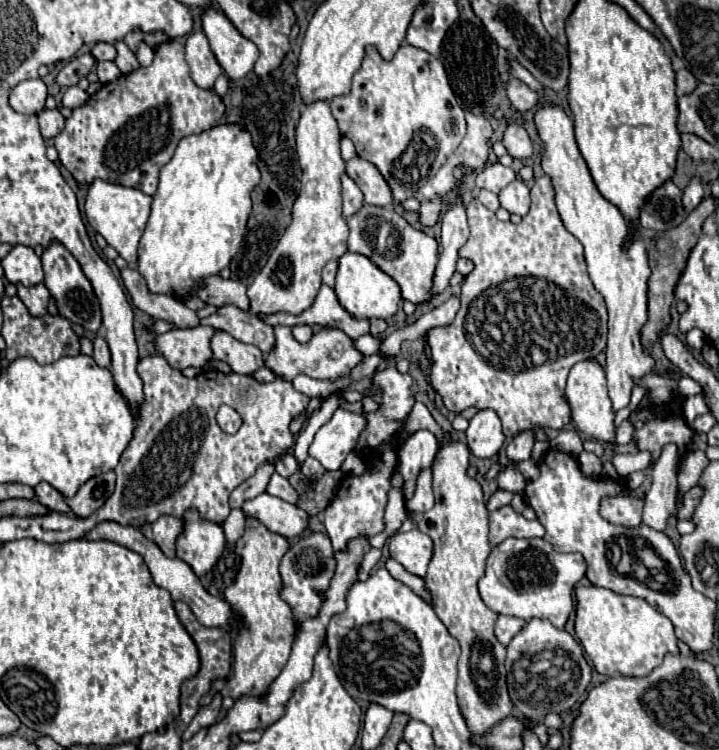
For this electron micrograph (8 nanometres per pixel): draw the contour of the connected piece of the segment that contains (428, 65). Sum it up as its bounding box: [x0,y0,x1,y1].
[331,44,465,204]

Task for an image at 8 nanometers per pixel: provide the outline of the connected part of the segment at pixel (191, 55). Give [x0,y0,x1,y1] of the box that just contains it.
[185,30,221,88]

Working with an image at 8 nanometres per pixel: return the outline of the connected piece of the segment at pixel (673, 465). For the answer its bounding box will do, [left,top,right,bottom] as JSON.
[643,444,677,532]

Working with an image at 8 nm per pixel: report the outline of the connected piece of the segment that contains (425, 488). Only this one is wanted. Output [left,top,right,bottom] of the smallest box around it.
[405,468,435,514]

